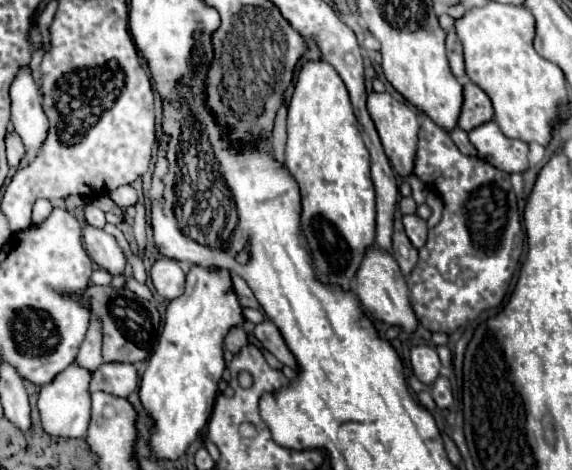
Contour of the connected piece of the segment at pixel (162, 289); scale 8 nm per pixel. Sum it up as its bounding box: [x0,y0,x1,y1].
[151,257,185,299]

